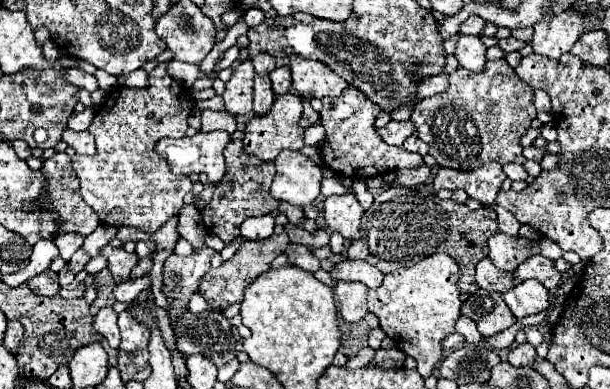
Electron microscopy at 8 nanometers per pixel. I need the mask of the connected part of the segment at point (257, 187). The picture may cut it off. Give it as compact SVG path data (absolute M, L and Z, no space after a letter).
M230 141L230 145L224 149L224 157L226 157L226 175L214 187L214 197L202 211L202 221L210 233L218 235L224 243L230 243L240 235L240 225L248 217L268 215L278 209L280 201L270 197L270 185L276 173L274 163L264 163L258 157L248 155L242 147L242 141Z

